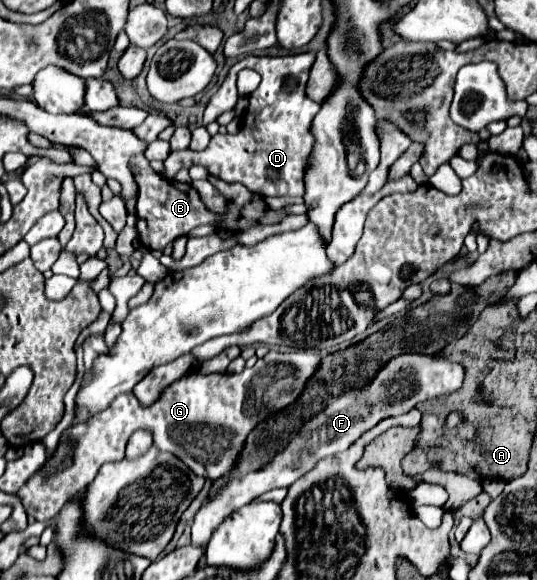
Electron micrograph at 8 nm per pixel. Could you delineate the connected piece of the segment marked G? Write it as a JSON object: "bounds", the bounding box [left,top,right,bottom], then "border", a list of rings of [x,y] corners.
{"bounds":[19,351,321,521],"border":[[[269,351],[263,359],[257,359],[253,375],[249,371],[243,375],[189,373],[169,385],[161,399],[151,407],[141,407],[133,393],[123,393],[109,405],[109,409],[91,417],[83,425],[67,429],[63,443],[69,443],[69,449],[73,449],[73,465],[59,473],[47,473],[47,477],[37,471],[19,491],[23,507],[37,521],[53,519],[59,509],[75,497],[75,493],[95,479],[103,463],[125,457],[127,439],[135,429],[151,429],[155,445],[161,451],[169,451],[179,457],[199,477],[209,481],[229,477],[231,469],[235,469],[235,457],[239,457],[239,449],[243,449],[247,433],[251,433],[259,421],[271,417],[271,413],[279,413],[279,409],[295,403],[319,365],[321,357],[307,351]]]}

